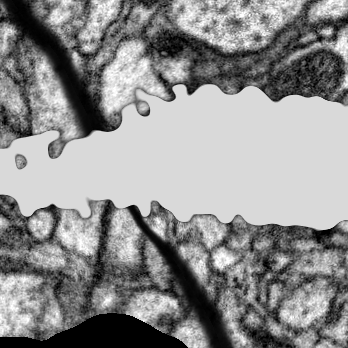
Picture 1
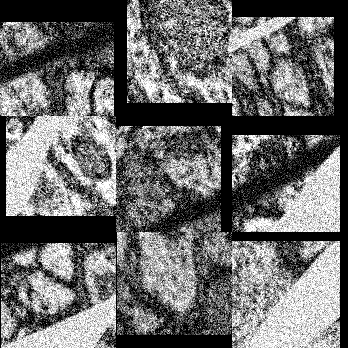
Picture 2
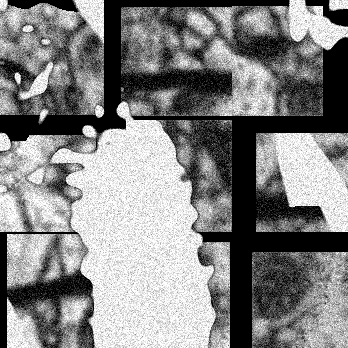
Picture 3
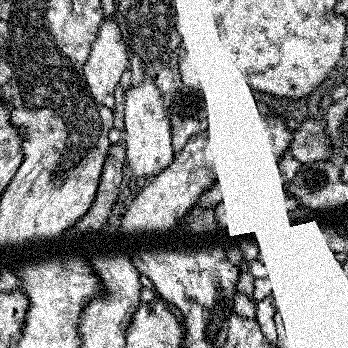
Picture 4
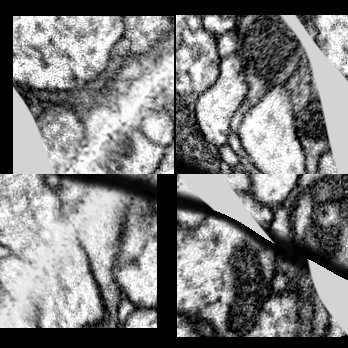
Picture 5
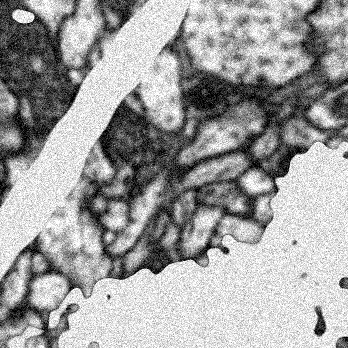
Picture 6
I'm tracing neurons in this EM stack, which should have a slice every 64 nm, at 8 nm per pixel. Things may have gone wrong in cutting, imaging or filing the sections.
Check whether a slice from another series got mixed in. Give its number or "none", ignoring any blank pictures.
2

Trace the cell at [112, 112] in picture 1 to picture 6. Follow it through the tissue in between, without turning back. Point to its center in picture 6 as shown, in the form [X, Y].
[160, 75]

